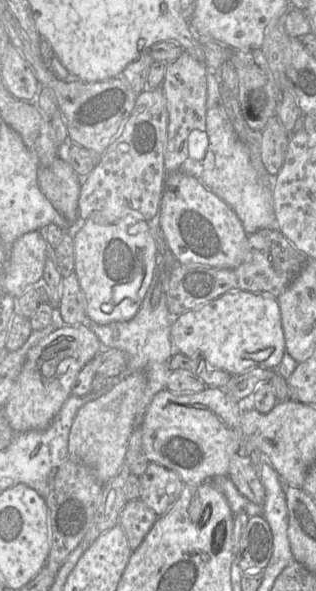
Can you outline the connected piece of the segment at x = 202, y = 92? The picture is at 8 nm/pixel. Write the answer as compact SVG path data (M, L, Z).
M186 51L173 62L166 64L164 81L161 85L168 111L167 143L164 153L166 175L177 172L189 157L190 133L194 130L206 131L207 73L206 64L197 61Z

